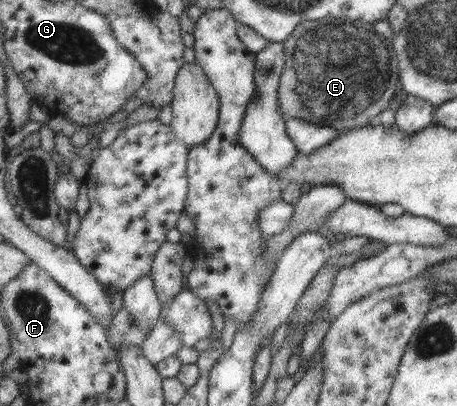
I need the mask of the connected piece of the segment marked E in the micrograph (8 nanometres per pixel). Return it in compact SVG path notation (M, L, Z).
M319 19L319 20L307 20L301 21L293 31L291 35L282 42L282 48L284 53L284 64L282 65L281 73L279 74L278 89L277 89L277 104L280 111L284 116L291 116L301 118L311 124L318 124L321 126L327 126L334 130L349 131L352 128L365 127L367 124L377 120L377 117L381 111L385 110L391 104L391 100L394 97L395 85L398 82L398 65L396 55L391 49L391 44L386 42L381 36L377 35L374 31L372 24L363 22L360 19L355 22L351 19Z

